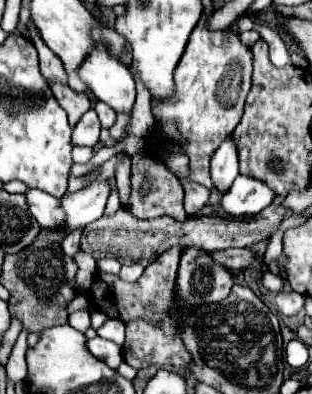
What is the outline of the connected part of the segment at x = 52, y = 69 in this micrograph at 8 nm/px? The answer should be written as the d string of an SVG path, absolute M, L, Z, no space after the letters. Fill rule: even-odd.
M28 24L28 36L34 42L38 56L40 56L40 72L46 76L48 82L52 80L62 80L66 82L66 72L62 62L58 60L58 56L44 44L44 40L38 36L38 28L34 28L34 24Z

